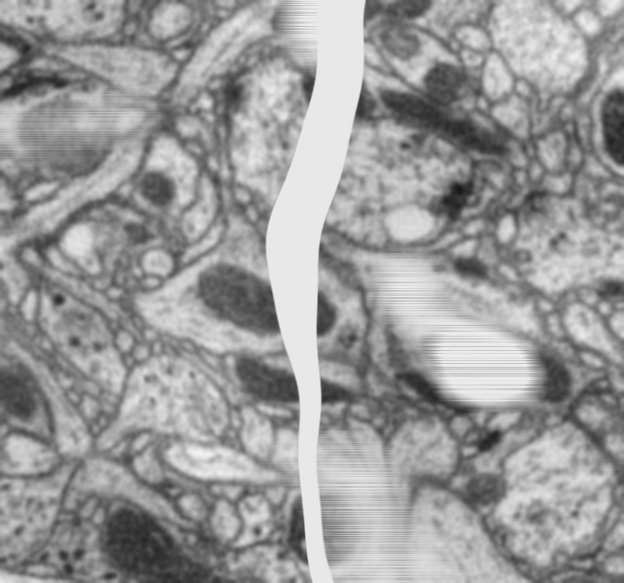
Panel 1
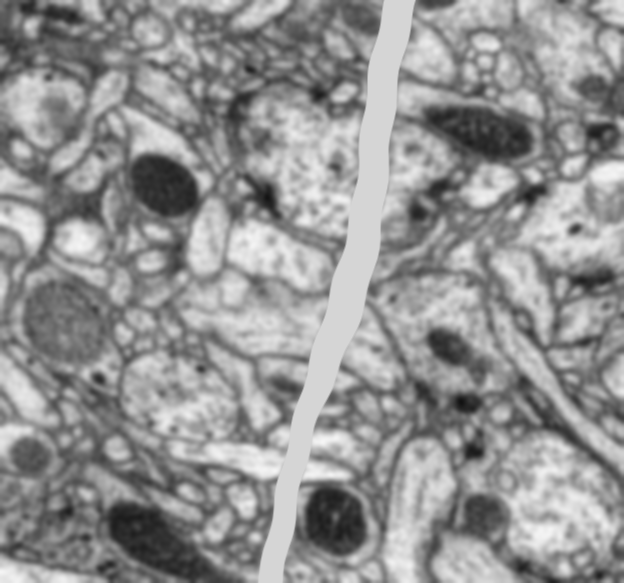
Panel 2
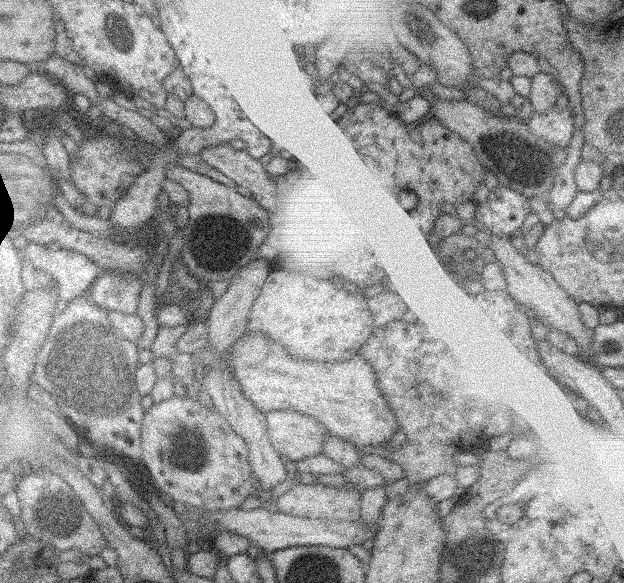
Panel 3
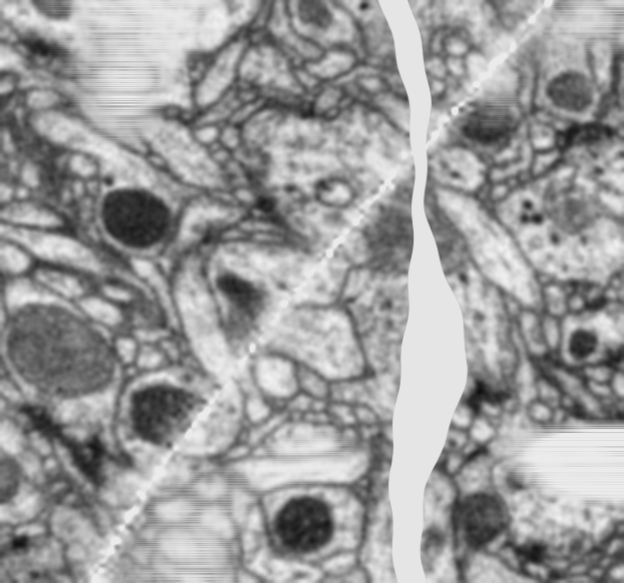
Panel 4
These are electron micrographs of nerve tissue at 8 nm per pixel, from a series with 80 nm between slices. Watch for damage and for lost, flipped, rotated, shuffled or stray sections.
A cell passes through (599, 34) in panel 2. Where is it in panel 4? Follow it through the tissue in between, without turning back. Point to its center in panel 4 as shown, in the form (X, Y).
(602, 56)

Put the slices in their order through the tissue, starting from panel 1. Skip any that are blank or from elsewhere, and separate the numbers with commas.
1, 2, 3, 4

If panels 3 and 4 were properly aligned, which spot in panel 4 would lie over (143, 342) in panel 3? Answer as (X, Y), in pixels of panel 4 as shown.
(108, 320)

